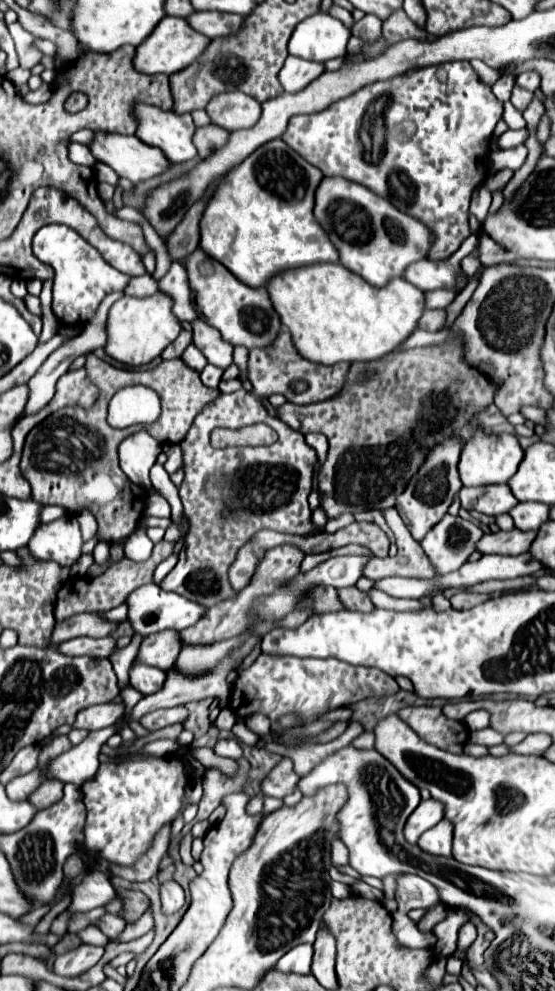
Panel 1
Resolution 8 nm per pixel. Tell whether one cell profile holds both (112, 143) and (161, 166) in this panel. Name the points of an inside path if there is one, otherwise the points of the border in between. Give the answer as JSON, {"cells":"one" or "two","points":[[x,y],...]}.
{"cells":"one","points":[[136,158]]}

